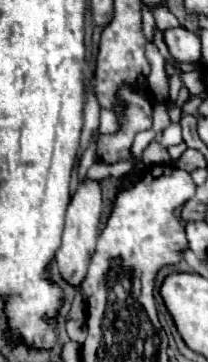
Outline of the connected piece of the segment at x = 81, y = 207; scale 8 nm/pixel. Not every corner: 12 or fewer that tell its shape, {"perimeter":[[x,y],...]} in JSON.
{"perimeter":[[85,177],[65,215],[57,265],[79,285],[91,261],[101,183]]}

